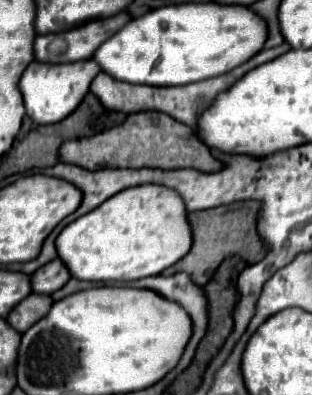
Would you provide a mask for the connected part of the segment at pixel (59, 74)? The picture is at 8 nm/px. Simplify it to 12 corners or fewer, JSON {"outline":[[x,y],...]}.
{"outline":[[94,60],[30,62],[18,82],[36,124],[64,120],[96,78]]}

